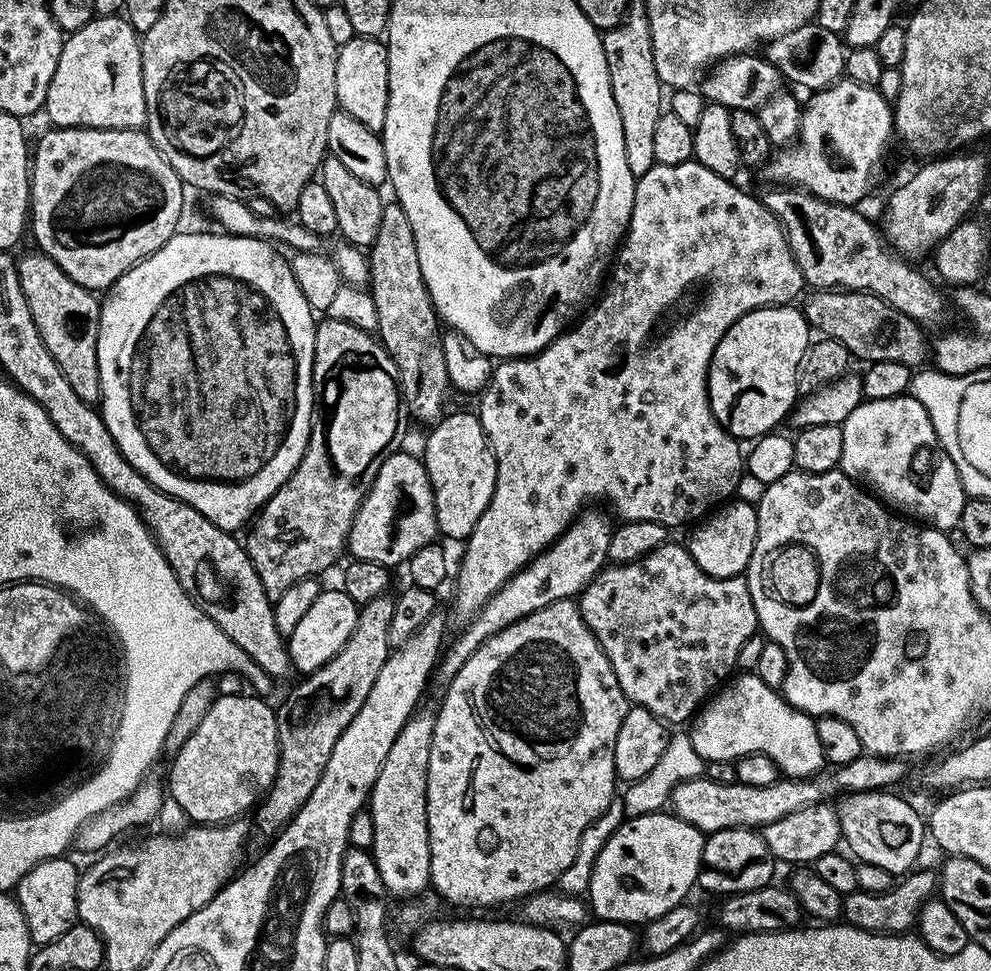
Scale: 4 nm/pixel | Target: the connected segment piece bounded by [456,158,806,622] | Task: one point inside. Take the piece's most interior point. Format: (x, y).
(616, 408)

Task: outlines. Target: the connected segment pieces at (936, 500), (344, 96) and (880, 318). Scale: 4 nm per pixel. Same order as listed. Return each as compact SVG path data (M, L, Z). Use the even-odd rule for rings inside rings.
M911 394L864 400L845 418L839 471L851 480L872 484L868 486L881 501L900 504L899 511L905 517L915 518L929 528L952 530L962 518L966 493L958 470L940 445L926 406Z
M356 36L350 42L339 45L336 53L336 102L339 111L358 118L366 130L383 133L386 122L386 106L390 98L390 66L388 45L374 36Z
M819 289L809 294L805 304L802 304L809 327L817 329L827 339L842 342L853 359L858 358L868 364L900 362L911 368L927 361L928 338L923 334L923 327L877 295L843 289Z

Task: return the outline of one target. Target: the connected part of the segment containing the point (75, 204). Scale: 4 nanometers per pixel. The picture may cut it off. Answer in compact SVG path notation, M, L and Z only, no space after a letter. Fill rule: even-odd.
M55 126L47 129L40 136L40 141L35 141L34 155L30 160L30 236L36 239L35 247L49 256L78 286L88 288L97 294L103 293L112 287L122 274L126 274L134 265L146 259L166 243L171 236L176 235L181 227L180 215L184 212L184 192L186 185L180 175L166 162L166 158L154 146L147 131L134 128L58 128Z

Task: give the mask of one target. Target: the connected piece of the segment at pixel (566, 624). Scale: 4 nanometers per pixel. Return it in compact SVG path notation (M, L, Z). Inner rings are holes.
M572 598L559 600L542 610L538 610L534 614L530 614L526 618L522 618L518 622L514 622L510 626L506 626L501 632L491 636L485 644L478 646L478 650L474 650L474 654L470 654L470 658L462 666L462 670L458 670L458 674L453 680L447 681L446 688L448 688L448 693L445 694L444 701L440 704L440 712L437 711L435 713L436 725L434 726L434 734L432 735L430 766L428 767L428 833L430 834L431 887L433 889L436 887L436 892L442 899L449 900L452 904L461 904L464 908L476 908L479 904L484 908L488 908L491 904L508 904L511 900L520 902L527 897L536 895L537 892L551 889L555 885L552 883L563 872L571 870L572 863L575 862L576 855L580 852L580 839L583 838L584 831L612 804L612 795L616 792L616 784L618 785L616 767L614 766L614 742L618 738L618 730L622 726L622 718L626 718L630 707L629 700L624 697L622 686L618 686L618 678L614 674L614 670L610 666L610 662L606 658L602 646L594 638L594 634L586 626L586 622L582 618L579 603Z

